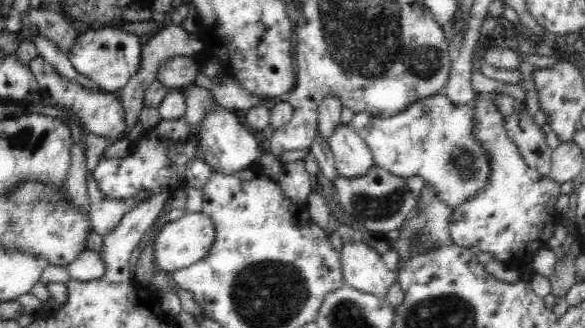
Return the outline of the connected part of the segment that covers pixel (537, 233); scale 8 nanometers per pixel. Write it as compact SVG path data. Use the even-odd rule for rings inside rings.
M481 93L474 97L471 103L473 113L473 127L471 136L481 142L487 158L489 158L489 173L487 183L475 195L467 201L459 204L452 210L449 230L455 244L461 247L479 247L481 251L491 253L496 261L500 261L510 268L521 265L532 265L532 255L537 249L547 248L549 240L552 239L555 221L559 216L555 209L555 201L559 195L559 186L551 178L545 178L537 170L527 165L519 146L514 142L511 135L507 133L504 126L504 115L498 110L498 104L494 99L501 93Z

